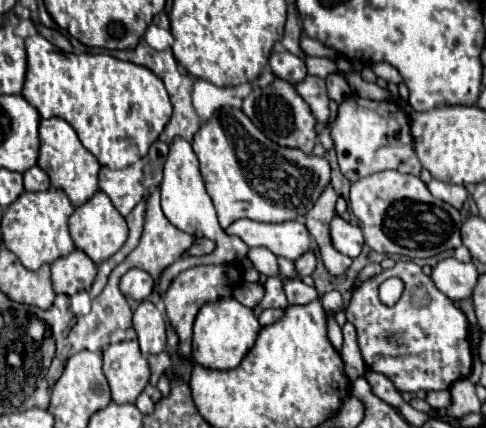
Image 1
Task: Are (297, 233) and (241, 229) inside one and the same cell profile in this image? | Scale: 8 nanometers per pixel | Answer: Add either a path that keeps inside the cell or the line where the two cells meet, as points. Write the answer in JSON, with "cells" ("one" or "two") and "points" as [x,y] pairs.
{"cells":"one","points":[[268,231]]}

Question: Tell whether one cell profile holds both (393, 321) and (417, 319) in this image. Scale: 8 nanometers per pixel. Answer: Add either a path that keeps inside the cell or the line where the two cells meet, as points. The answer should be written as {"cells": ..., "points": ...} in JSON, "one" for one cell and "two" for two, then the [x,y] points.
{"cells":"one","points":[[405,320]]}

